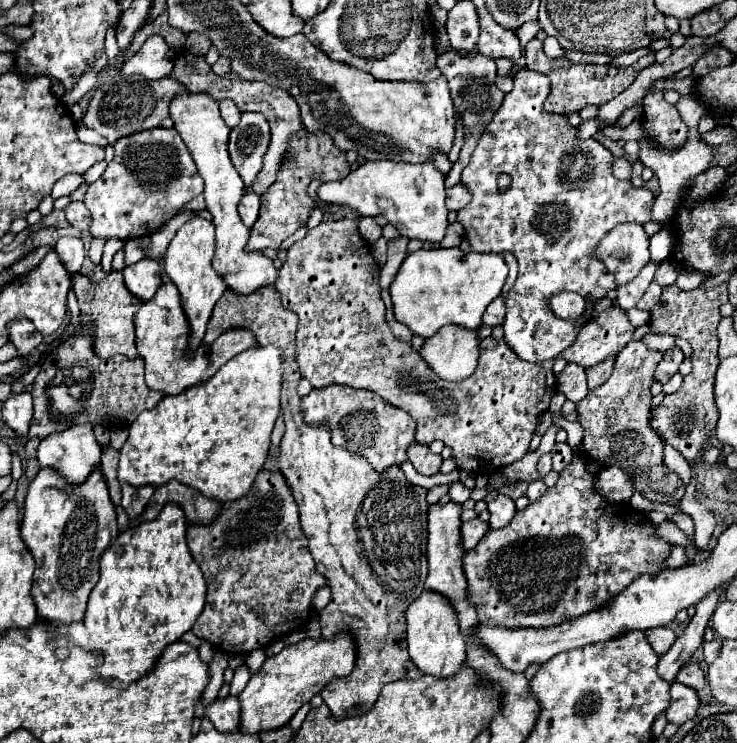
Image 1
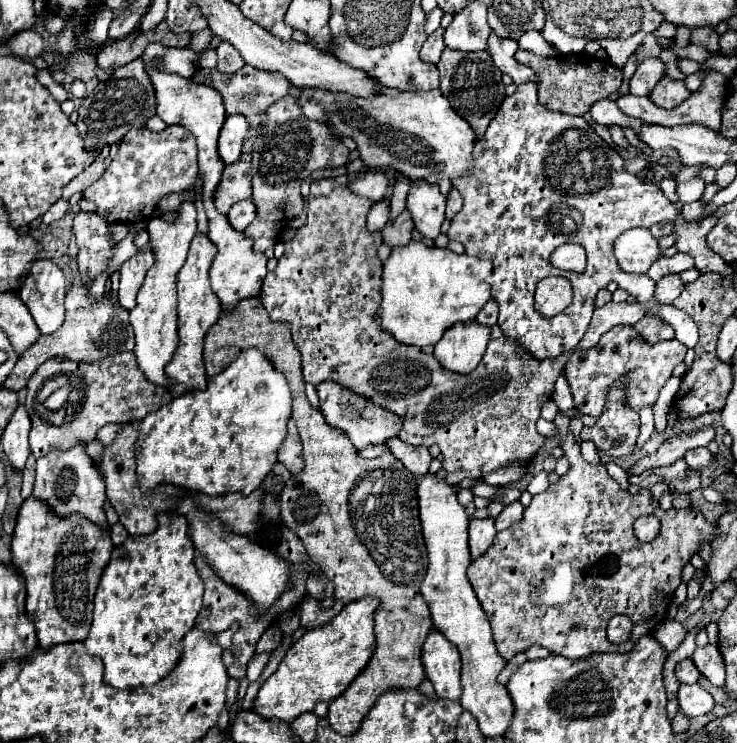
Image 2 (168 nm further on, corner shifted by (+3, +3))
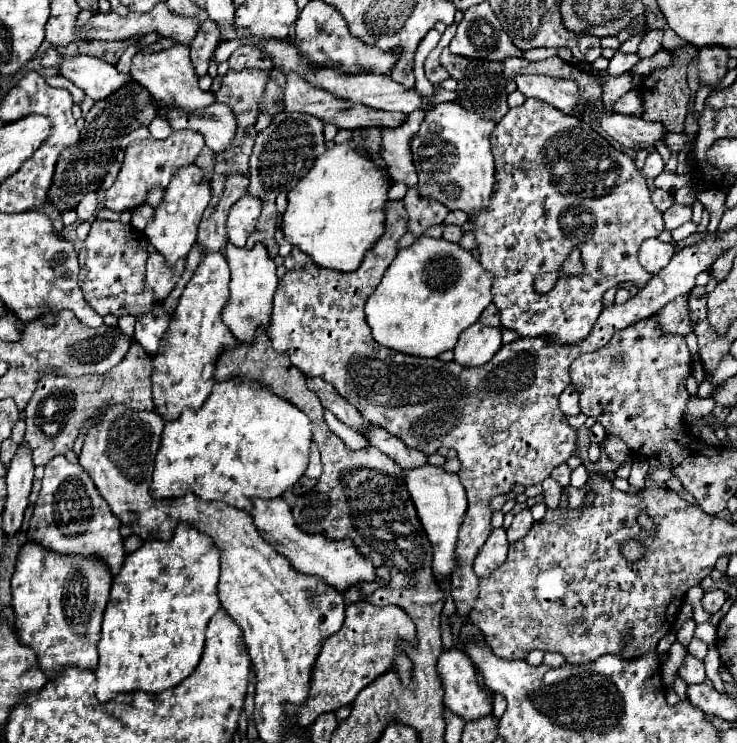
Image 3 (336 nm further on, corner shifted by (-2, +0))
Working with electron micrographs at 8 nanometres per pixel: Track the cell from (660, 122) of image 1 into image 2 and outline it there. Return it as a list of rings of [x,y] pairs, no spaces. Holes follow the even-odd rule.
[[[664,76],[656,88],[652,90],[650,94],[650,100],[656,104],[656,106],[662,106],[662,108],[676,108],[682,100],[686,100],[690,96],[690,90],[684,86],[684,82],[680,80],[670,80],[668,76]]]

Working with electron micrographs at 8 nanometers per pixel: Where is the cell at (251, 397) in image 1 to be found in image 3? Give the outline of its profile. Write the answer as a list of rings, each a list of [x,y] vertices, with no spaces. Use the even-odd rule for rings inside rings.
[[[231,379],[215,383],[213,393],[199,411],[185,409],[179,419],[165,423],[155,459],[151,496],[154,499],[173,499],[191,491],[205,501],[223,501],[251,513],[253,497],[281,497],[305,475],[309,465],[311,429],[313,425],[303,411],[253,381],[243,383],[241,379]]]

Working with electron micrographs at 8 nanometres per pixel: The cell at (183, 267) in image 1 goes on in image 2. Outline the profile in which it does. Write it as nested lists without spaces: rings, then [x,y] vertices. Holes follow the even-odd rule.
[[[196,232],[190,244],[188,260],[178,272],[178,338],[180,338],[180,344],[172,358],[172,364],[166,366],[166,374],[174,380],[174,384],[170,386],[172,396],[180,396],[188,390],[206,386],[206,372],[204,372],[204,362],[202,362],[202,342],[204,342],[204,334],[218,320],[218,314],[222,310],[220,300],[212,292],[210,280],[208,280],[208,270],[210,270],[214,256],[216,256],[216,246],[206,238],[206,234]]]

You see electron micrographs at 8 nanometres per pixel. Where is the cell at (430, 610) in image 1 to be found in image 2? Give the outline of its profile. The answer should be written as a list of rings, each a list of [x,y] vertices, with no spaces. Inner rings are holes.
[[[434,626],[430,628],[424,648],[422,648],[422,664],[426,678],[434,684],[434,690],[440,698],[460,700],[460,654],[454,644],[444,638]]]

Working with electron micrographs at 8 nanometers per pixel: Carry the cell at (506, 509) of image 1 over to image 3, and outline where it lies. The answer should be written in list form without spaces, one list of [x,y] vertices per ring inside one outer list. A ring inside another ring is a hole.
[[[523,509],[519,515],[515,515],[511,527],[507,529],[507,539],[509,539],[509,543],[515,543],[515,541],[523,539],[523,537],[529,533],[531,527],[533,527],[531,511],[529,511],[529,509]]]

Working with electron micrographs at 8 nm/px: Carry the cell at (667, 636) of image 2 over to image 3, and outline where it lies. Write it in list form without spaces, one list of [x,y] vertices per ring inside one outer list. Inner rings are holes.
[[[703,623],[703,625],[697,625],[695,629],[695,637],[699,637],[701,641],[705,641],[707,645],[709,643],[715,643],[715,625],[713,623]]]

